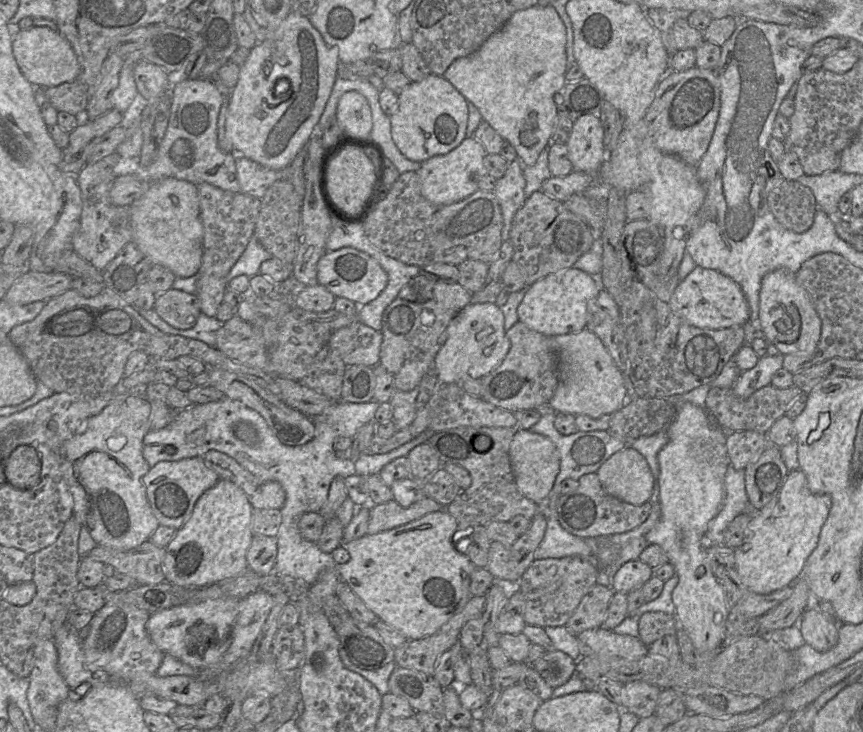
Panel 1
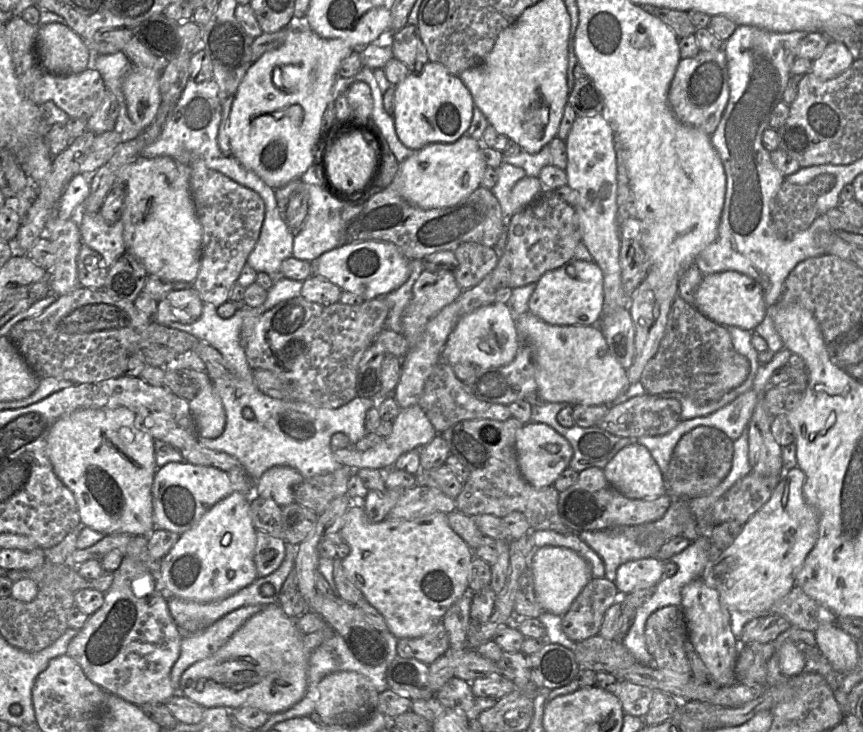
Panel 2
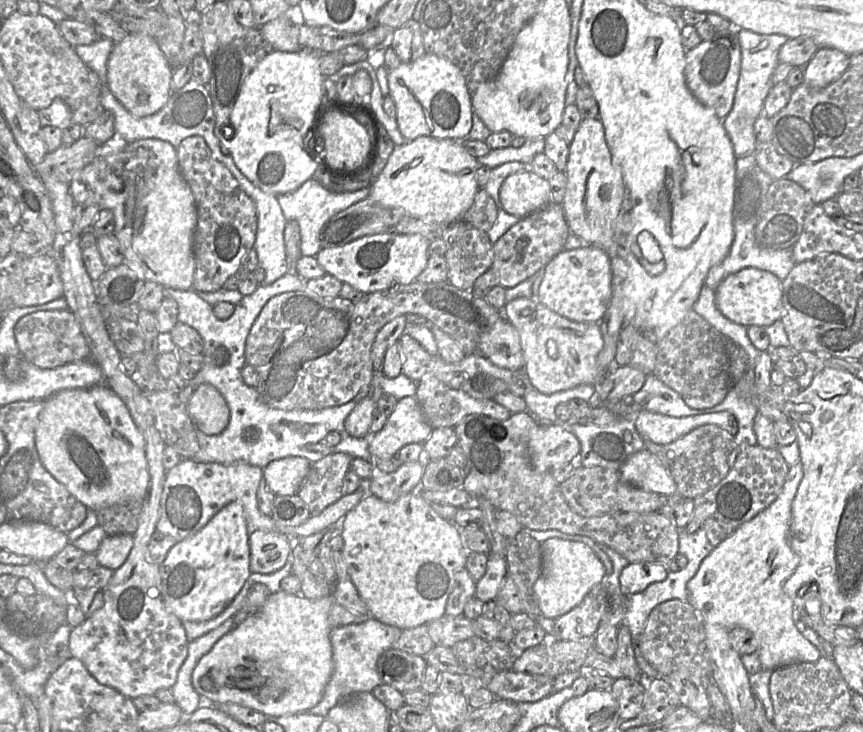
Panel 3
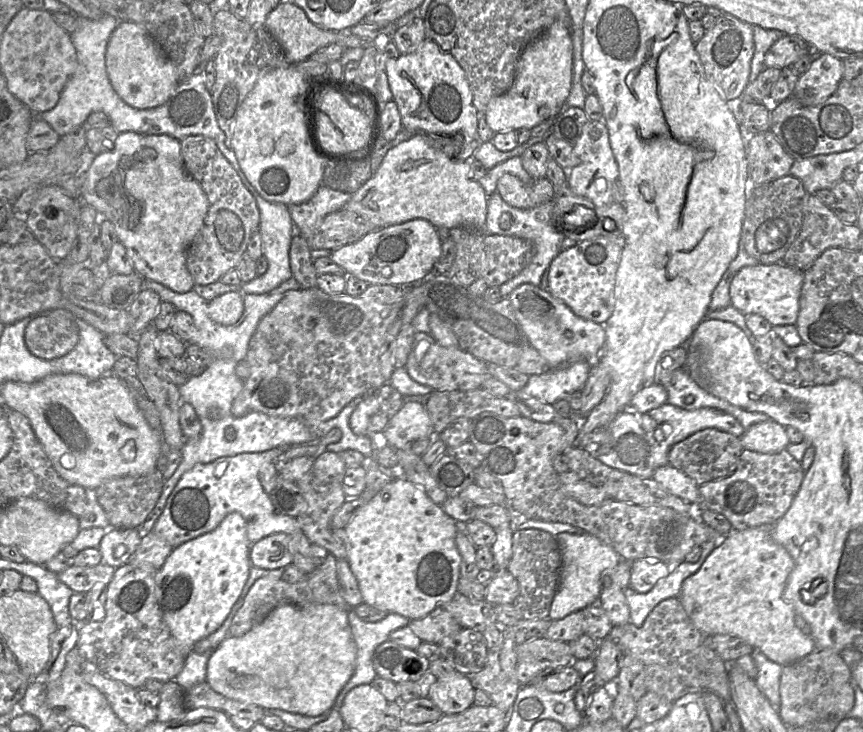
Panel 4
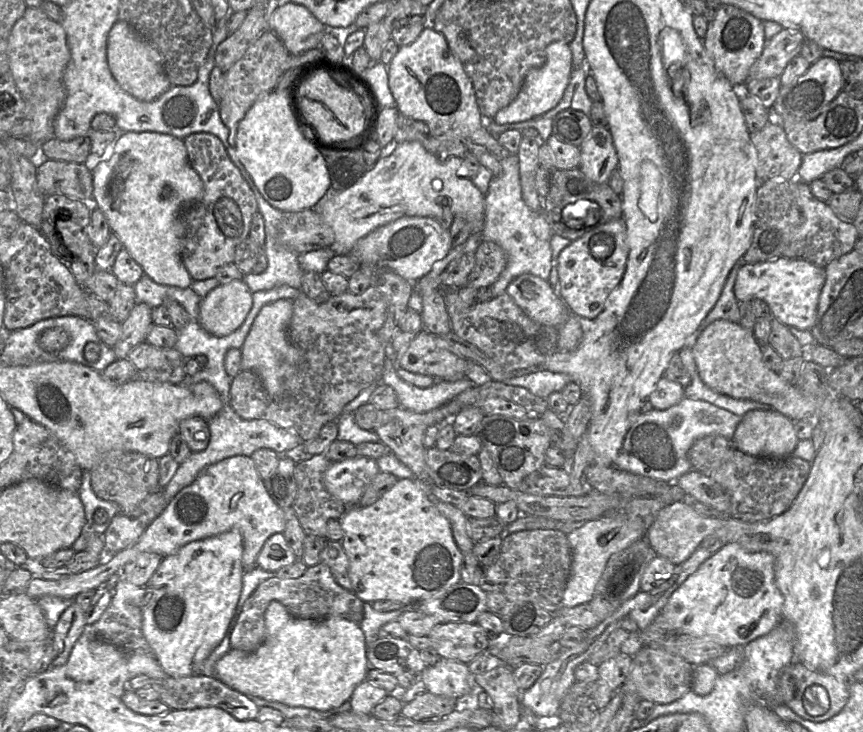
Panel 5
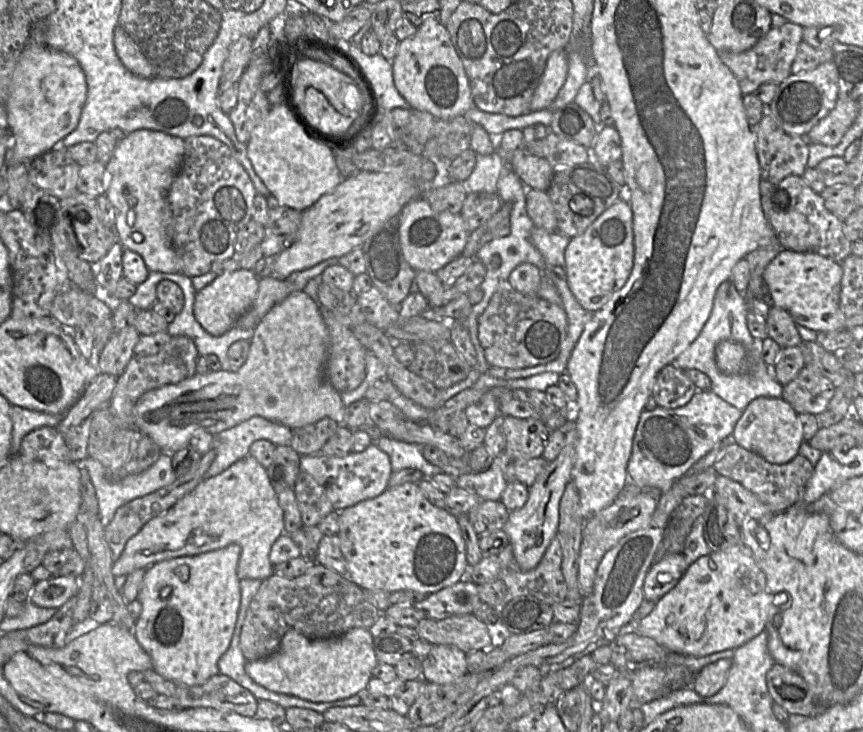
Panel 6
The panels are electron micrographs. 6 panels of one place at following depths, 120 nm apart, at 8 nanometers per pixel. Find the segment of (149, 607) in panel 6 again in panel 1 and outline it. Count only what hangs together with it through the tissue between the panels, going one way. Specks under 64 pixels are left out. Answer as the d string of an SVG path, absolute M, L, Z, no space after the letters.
M220 479L215 486L205 491L197 500L188 521L166 547L164 560L166 581L183 588L201 588L234 578L248 570L247 552L254 537L253 509L250 497L230 480Z

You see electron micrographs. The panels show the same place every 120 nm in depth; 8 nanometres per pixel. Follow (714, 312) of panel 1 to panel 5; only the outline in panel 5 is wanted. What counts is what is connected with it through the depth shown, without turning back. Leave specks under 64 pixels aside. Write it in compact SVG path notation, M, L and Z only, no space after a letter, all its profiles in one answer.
M784 256L773 260L745 263L740 266L734 284L734 294L739 303L745 303L752 299L761 299L769 307L772 316L788 327L799 330L810 330L815 322L819 296L825 283L825 270L806 260L790 259Z

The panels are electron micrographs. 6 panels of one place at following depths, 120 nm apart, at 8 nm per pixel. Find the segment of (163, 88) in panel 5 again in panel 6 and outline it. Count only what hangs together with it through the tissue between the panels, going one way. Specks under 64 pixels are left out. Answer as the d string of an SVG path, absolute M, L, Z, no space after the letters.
M118 24L113 37L115 51L125 68L142 78L153 78L155 72L137 44Z

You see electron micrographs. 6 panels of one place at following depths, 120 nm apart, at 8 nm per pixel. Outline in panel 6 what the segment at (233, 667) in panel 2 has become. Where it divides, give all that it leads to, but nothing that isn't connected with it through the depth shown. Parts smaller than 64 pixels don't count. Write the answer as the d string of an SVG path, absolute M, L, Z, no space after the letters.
M353 628L343 635L327 639L309 639L294 629L283 636L279 649L271 656L247 661L246 673L259 685L277 693L296 696L311 702L331 702L366 691L372 670L378 660L373 647L374 637L366 628Z

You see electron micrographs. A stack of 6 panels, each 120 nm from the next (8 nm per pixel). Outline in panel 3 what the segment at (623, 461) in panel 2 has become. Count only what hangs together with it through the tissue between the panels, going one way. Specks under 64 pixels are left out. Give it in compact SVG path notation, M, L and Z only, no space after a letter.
M648 449L631 455L618 470L623 481L648 492L677 494L677 486L659 458Z

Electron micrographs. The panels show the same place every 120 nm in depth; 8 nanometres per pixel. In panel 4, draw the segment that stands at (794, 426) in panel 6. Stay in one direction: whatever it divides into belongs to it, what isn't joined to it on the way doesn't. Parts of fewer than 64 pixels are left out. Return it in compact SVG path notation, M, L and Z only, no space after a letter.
M772 419L752 425L740 440L744 449L764 454L785 450L790 443L786 427Z

